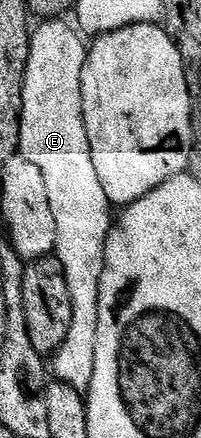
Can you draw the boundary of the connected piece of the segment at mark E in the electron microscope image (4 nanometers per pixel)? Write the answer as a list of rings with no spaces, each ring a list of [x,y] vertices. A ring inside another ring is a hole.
[[[44,20],[39,25],[40,27],[32,30],[30,56],[24,73],[18,154],[19,157],[30,160],[30,164],[36,165],[38,172],[42,172],[42,177],[46,180],[46,192],[50,196],[50,208],[54,212],[56,225],[54,254],[64,269],[72,301],[70,332],[66,332],[66,340],[62,340],[62,344],[56,349],[50,362],[50,370],[51,373],[52,370],[56,373],[53,374],[55,381],[65,382],[74,389],[84,392],[87,391],[94,376],[94,348],[98,344],[98,296],[104,267],[104,249],[114,221],[114,207],[108,201],[106,192],[102,192],[98,172],[94,172],[94,160],[86,136],[86,124],[82,112],[82,72],[86,57],[86,42],[84,46],[83,40],[85,39],[75,29],[72,31],[64,20]]]

